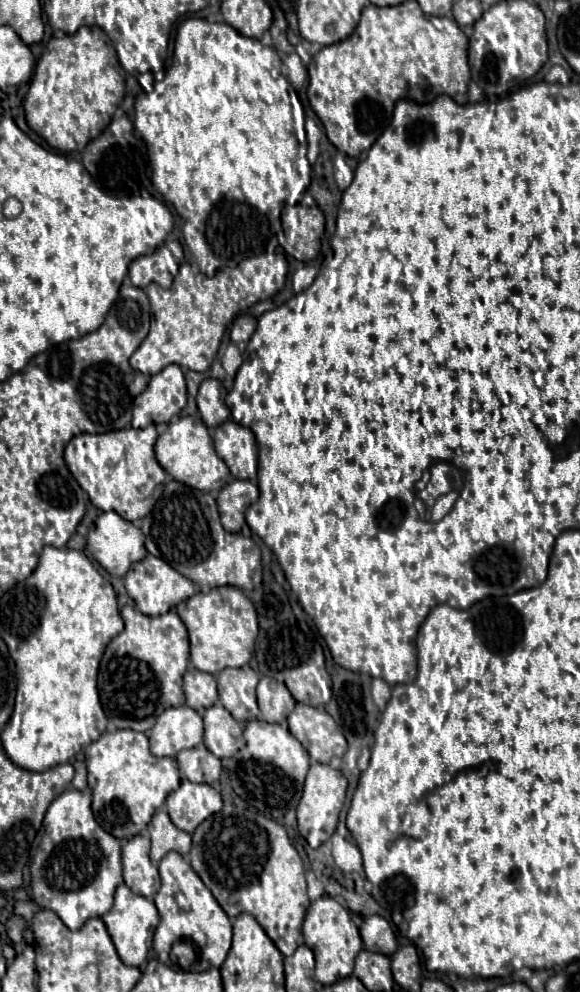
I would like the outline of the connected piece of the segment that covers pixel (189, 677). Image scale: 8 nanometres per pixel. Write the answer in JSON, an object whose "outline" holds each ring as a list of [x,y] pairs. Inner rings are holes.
{"outline":[[[189,669],[183,677],[183,691],[187,697],[187,705],[195,711],[203,711],[217,703],[217,683],[209,673]]]}

